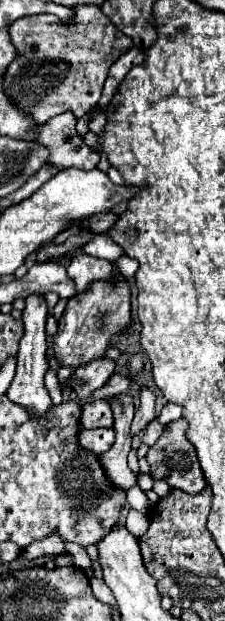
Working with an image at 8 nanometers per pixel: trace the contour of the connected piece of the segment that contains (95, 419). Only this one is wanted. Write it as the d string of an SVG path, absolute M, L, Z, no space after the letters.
M91 401L83 405L83 415L81 415L81 425L85 429L95 429L95 427L113 427L113 413L107 401Z

